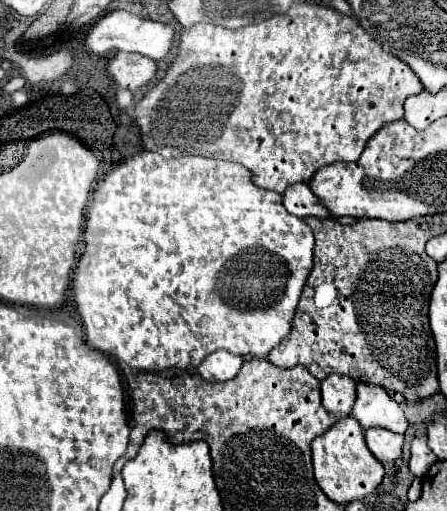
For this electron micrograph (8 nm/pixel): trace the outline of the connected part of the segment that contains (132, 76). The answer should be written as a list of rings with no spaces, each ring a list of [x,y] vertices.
[[[120,51],[110,59],[108,73],[120,87],[138,91],[138,89],[146,89],[154,79],[156,63],[144,55]]]

